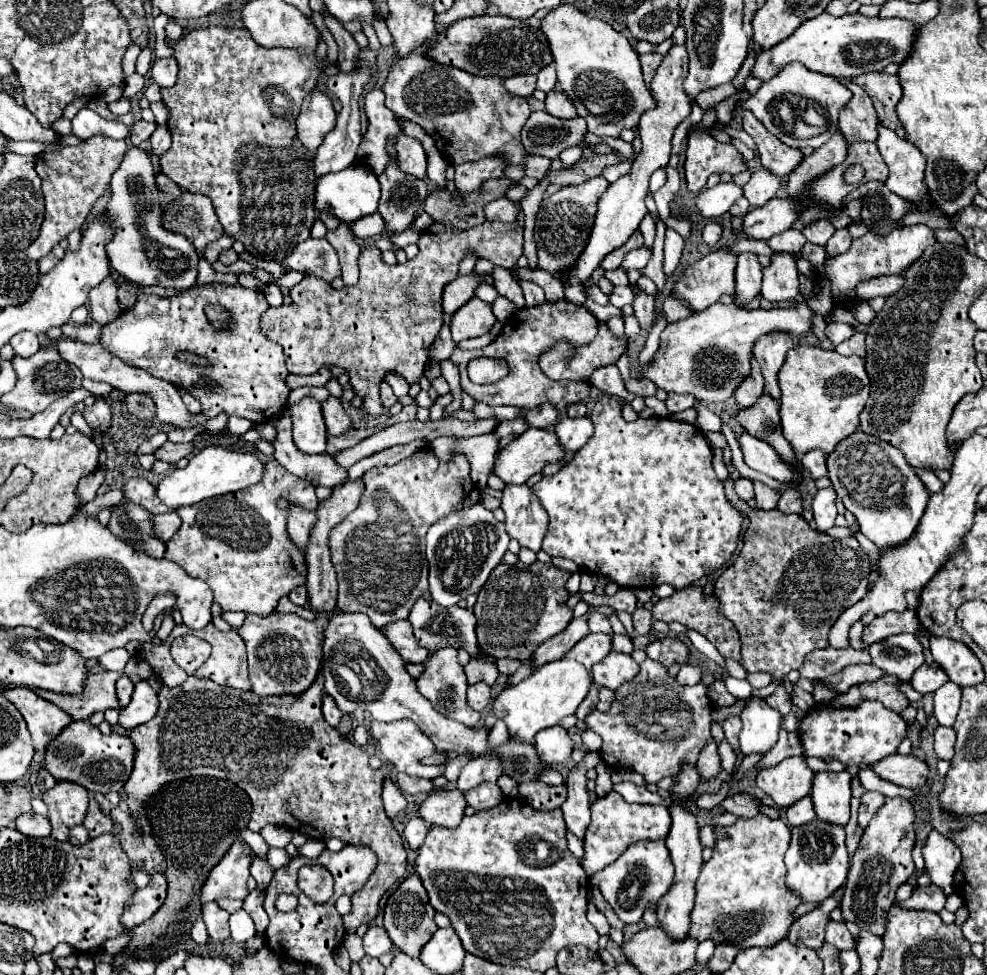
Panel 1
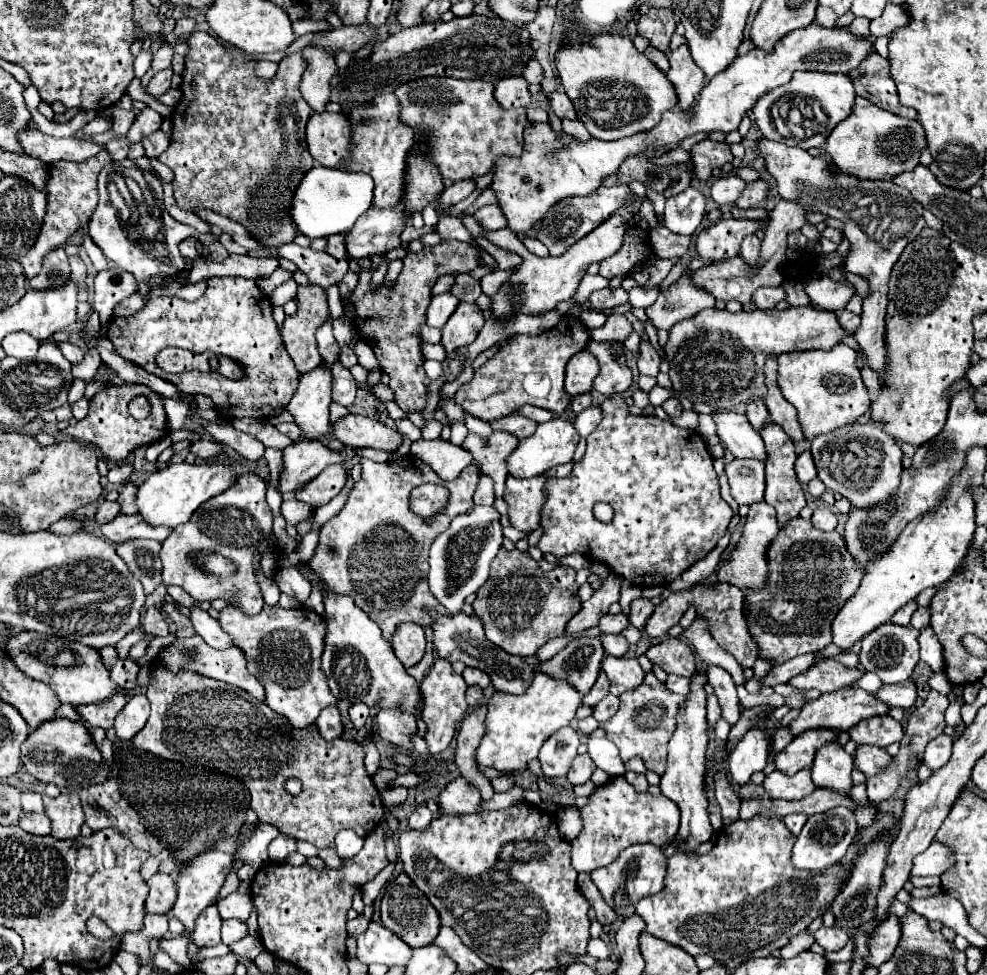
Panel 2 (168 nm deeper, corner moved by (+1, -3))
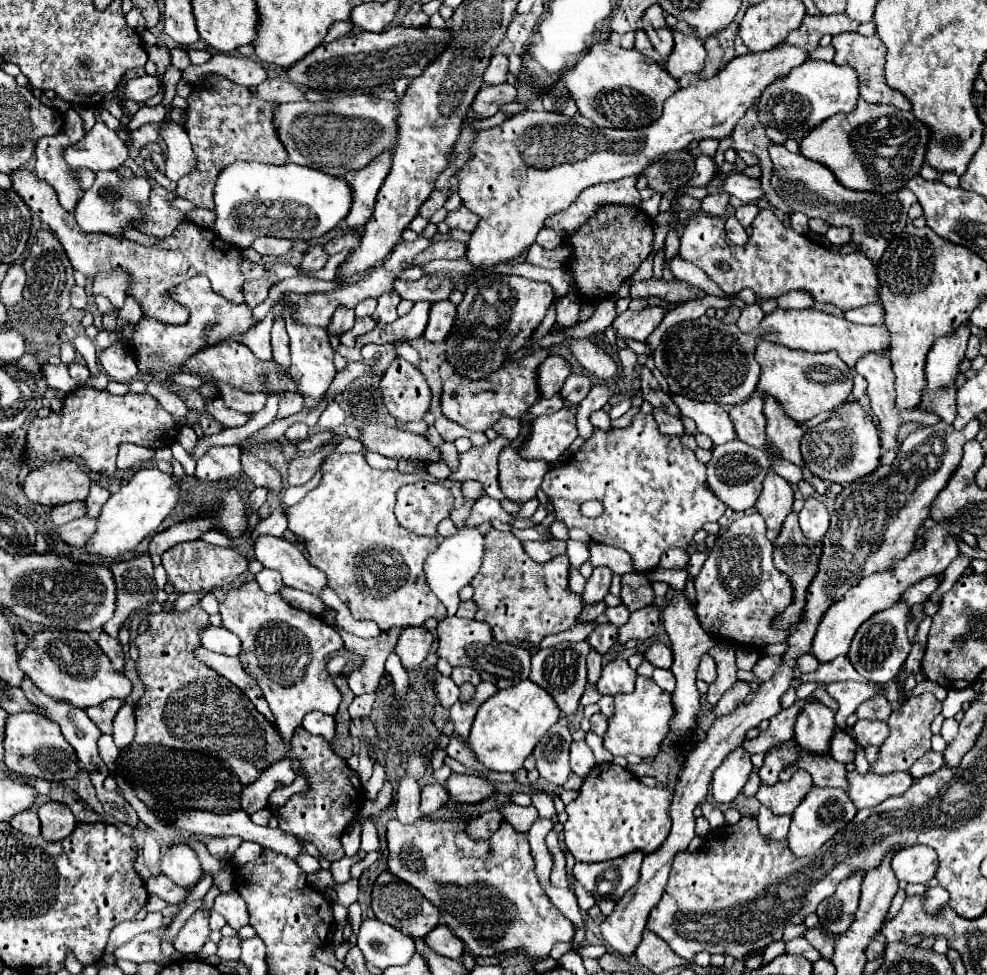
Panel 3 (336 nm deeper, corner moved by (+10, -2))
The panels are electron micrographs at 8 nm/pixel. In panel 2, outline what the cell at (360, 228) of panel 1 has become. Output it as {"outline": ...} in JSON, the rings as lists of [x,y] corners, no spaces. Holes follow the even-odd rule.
{"outline":[[[342,234],[342,236],[328,236],[326,252],[332,254],[334,258],[338,258],[338,260],[346,258],[346,256],[344,256],[344,238],[346,238],[346,234]]]}

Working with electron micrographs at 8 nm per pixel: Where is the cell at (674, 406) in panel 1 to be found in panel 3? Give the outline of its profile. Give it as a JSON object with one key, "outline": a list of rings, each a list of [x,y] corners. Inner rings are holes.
{"outline":[[[653,409],[653,417],[655,417],[661,433],[673,435],[673,437],[681,437],[683,435],[683,423],[677,417],[673,417],[673,415],[665,413],[665,411],[655,411],[655,409]]]}

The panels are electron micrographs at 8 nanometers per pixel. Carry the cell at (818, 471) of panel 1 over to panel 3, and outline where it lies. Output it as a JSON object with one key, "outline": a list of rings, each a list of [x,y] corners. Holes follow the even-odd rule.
{"outline":[[[729,441],[721,447],[713,447],[713,457],[707,463],[707,481],[711,491],[731,509],[731,511],[747,511],[749,507],[755,505],[759,491],[761,491],[761,483],[767,475],[767,471],[776,471],[779,476],[785,479],[791,485],[797,485],[803,479],[803,471],[785,461],[785,459],[777,459],[771,457],[769,453],[763,453],[751,445],[745,445],[741,441]]]}

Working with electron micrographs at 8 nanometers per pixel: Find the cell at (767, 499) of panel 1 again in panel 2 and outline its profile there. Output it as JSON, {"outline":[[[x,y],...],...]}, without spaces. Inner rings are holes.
{"outline":[[[758,502],[754,506],[750,506],[750,512],[746,516],[746,524],[744,524],[744,532],[742,538],[736,546],[736,550],[732,552],[732,558],[728,562],[724,562],[720,566],[720,570],[716,572],[718,580],[726,580],[734,586],[738,586],[740,590],[744,588],[762,588],[762,584],[768,578],[768,564],[766,564],[766,548],[772,542],[772,538],[778,532],[778,522],[776,522],[776,512],[770,504],[766,502]]]}

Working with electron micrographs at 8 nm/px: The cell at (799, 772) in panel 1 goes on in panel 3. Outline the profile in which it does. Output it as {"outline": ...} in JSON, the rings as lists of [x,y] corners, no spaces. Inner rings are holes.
{"outline":[[[799,769],[789,781],[777,781],[771,787],[761,785],[755,797],[775,815],[791,815],[795,807],[803,801],[803,797],[809,793],[811,785],[811,775]]]}

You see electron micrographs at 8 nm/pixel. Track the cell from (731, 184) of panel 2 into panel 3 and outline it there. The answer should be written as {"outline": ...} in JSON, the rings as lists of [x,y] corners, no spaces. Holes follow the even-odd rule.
{"outline":[[[731,173],[723,181],[723,189],[729,195],[735,195],[737,199],[741,199],[743,203],[755,203],[755,201],[765,197],[765,193],[761,189],[761,181],[753,179],[753,177],[747,177],[743,173]]]}

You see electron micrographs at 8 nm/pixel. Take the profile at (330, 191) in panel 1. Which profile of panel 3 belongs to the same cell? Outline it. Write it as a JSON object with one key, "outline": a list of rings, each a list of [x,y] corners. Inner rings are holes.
{"outline":[[[235,161],[229,167],[225,167],[221,175],[217,175],[213,201],[215,201],[213,231],[217,233],[217,237],[239,249],[249,249],[255,237],[265,237],[265,235],[291,239],[291,241],[297,239],[311,241],[315,237],[325,235],[345,219],[351,207],[351,191],[343,179],[325,175],[309,167],[301,167],[293,163],[269,165],[257,161]],[[253,201],[261,201],[265,205],[273,203],[273,209],[281,209],[281,207],[291,207],[291,209],[281,209],[285,217],[279,221],[273,219],[271,209],[263,217],[255,217],[255,219],[249,219],[237,211],[239,205]]]}

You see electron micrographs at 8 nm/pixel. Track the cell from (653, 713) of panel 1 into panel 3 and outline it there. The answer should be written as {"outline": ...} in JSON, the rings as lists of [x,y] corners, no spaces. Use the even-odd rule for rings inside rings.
{"outline":[[[637,677],[633,693],[619,693],[615,697],[615,715],[609,719],[609,729],[603,737],[603,746],[611,755],[635,753],[643,759],[655,757],[659,743],[669,733],[669,723],[673,721],[673,701],[671,693],[661,691],[657,683],[649,677]]]}

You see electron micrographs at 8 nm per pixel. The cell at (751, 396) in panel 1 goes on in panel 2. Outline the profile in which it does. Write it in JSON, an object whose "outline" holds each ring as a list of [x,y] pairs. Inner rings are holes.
{"outline":[[[754,398],[746,402],[746,418],[754,426],[754,430],[760,430],[768,422],[768,410],[762,398]]]}

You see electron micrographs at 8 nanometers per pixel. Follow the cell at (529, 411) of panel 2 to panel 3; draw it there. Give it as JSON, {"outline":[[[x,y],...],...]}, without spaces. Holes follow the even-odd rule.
{"outline":[[[561,393],[549,397],[549,399],[539,399],[533,407],[531,407],[531,415],[539,417],[545,413],[555,413],[557,409],[561,409],[565,405],[565,399],[561,399]]]}

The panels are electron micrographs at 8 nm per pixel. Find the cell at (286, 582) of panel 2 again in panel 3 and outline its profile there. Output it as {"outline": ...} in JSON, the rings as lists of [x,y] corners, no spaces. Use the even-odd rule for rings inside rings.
{"outline":[[[285,587],[281,591],[281,595],[285,597],[285,601],[301,611],[309,611],[313,615],[325,615],[327,611],[331,611],[329,605],[325,605],[317,595],[311,595],[311,593],[305,593],[305,591],[299,591],[299,589],[293,589],[293,587]]]}

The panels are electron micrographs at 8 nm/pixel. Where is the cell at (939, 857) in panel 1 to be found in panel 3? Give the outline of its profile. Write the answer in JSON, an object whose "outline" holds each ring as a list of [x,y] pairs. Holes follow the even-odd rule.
{"outline":[[[913,845],[891,859],[891,869],[899,881],[927,883],[939,867],[937,853],[927,845]]]}

